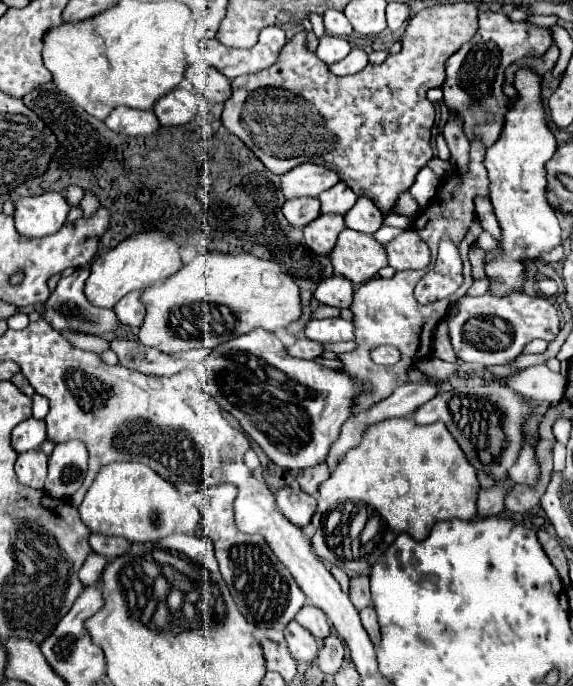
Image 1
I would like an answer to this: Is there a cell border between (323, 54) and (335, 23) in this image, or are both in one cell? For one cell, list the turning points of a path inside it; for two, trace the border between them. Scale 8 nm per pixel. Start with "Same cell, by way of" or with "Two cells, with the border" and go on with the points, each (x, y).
Two cells, with the border (327, 35), (334, 35), (337, 37), (344, 37), (349, 39)

